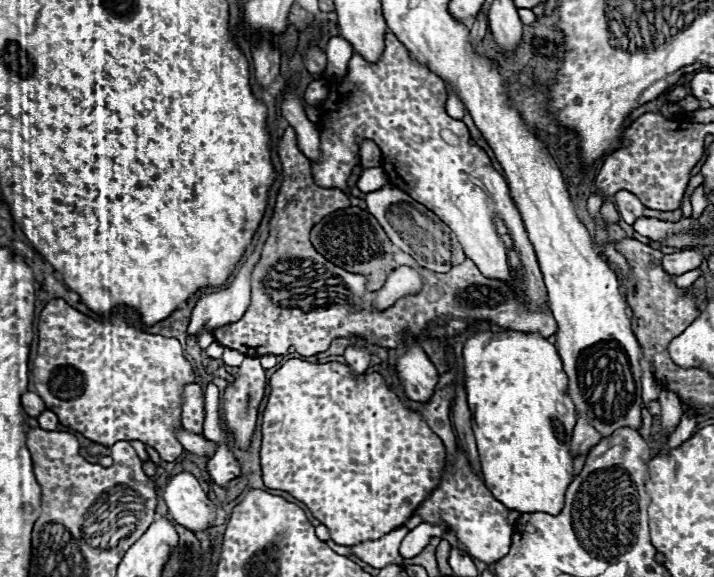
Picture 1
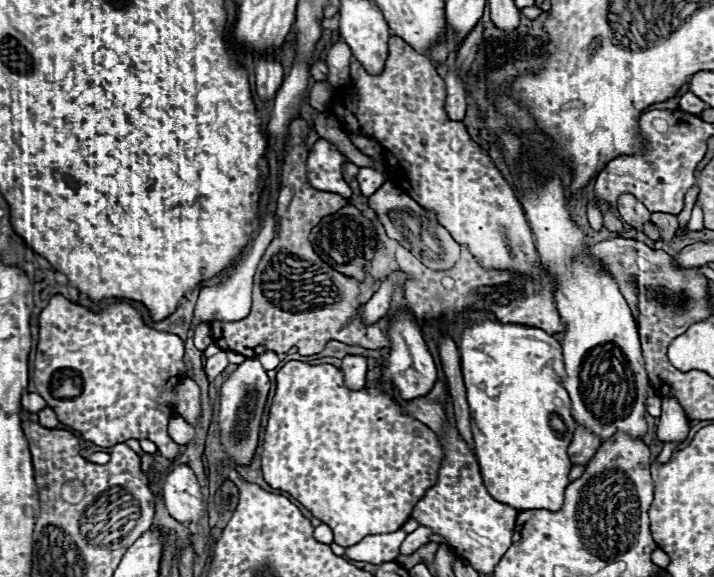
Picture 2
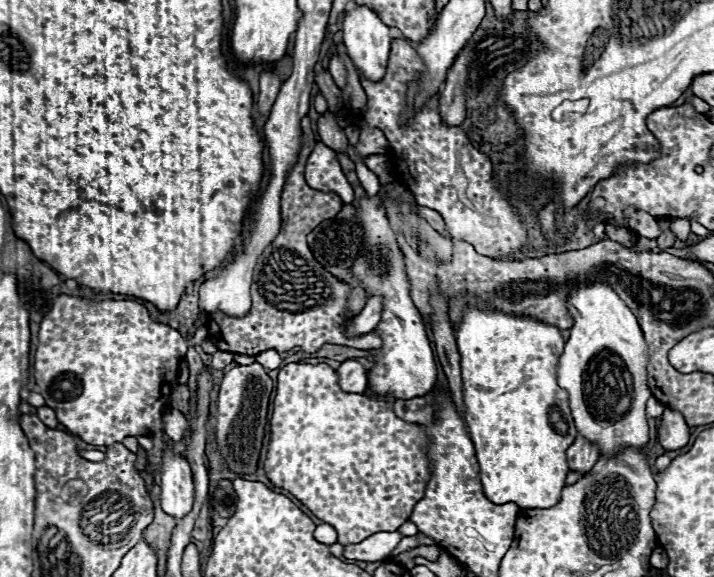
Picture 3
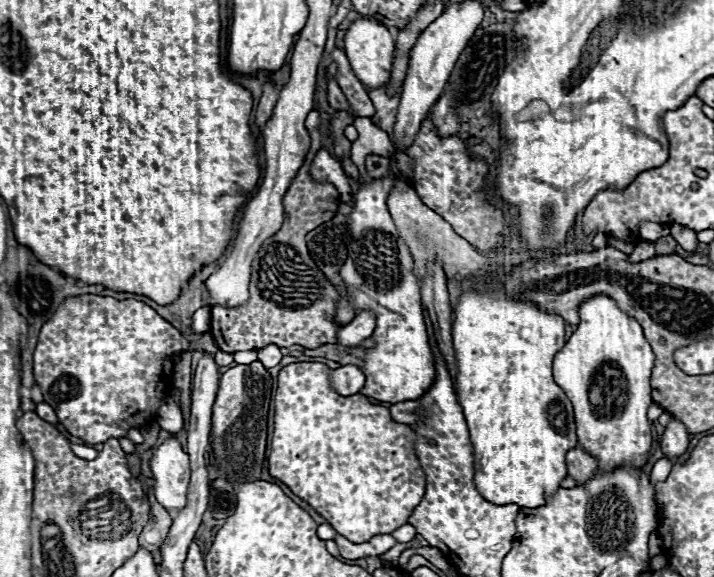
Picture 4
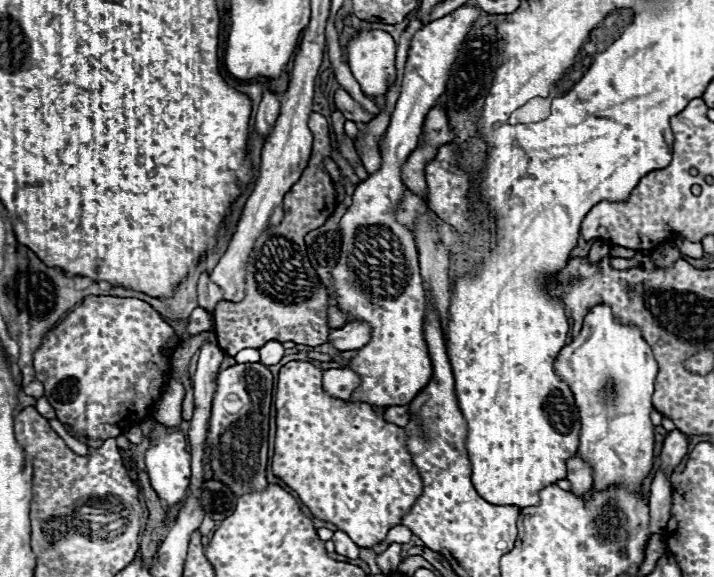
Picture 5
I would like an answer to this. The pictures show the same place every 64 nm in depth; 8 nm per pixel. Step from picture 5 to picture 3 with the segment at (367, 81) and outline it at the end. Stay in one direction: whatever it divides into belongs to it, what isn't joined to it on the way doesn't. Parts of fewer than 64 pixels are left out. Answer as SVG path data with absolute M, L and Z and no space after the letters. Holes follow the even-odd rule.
M354 4L352 8L348 8L344 12L342 18L342 36L344 36L344 46L348 56L352 58L354 66L358 70L362 70L362 74L366 78L370 78L372 82L382 80L386 66L388 66L388 54L390 54L390 36L388 36L388 26L378 18L378 14L374 10L370 10L368 6L358 6Z

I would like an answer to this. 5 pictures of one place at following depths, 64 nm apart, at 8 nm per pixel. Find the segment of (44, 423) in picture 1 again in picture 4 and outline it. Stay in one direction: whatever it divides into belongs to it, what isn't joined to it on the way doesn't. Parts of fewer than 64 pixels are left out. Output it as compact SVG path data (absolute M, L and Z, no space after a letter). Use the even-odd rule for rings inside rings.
M44 402L36 406L36 414L38 414L38 416L44 420L44 422L48 422L48 424L54 424L54 426L58 424L54 408L50 408L50 406L48 406L48 404L44 404Z

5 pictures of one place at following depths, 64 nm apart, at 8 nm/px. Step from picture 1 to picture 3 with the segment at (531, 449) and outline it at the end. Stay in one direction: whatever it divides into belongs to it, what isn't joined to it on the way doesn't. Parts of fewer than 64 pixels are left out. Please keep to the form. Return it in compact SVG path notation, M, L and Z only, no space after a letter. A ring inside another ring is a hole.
M466 306L462 324L456 332L456 342L462 358L466 424L476 448L480 480L486 496L494 504L514 502L518 508L556 506L566 486L566 474L570 472L566 450L576 438L576 426L568 408L568 394L556 380L558 358L564 348L560 330L532 318L516 318L498 310L486 312Z

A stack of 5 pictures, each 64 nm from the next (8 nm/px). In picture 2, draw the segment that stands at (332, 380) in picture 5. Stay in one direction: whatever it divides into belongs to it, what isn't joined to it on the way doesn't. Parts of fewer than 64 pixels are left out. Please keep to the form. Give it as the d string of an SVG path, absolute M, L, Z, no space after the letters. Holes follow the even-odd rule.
M348 354L342 358L342 372L344 372L344 382L352 390L360 390L366 384L366 358L358 354Z

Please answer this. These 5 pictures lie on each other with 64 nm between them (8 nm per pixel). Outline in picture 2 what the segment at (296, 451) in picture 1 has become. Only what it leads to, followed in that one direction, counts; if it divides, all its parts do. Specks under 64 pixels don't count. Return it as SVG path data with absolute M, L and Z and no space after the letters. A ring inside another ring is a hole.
M290 360L286 362L278 374L276 374L276 394L272 398L270 404L270 414L268 414L268 422L266 422L266 432L264 432L264 446L262 446L262 472L264 472L264 480L276 488L276 490L284 490L290 496L294 496L298 502L302 502L318 520L322 520L324 524L328 524L334 532L334 542L340 546L354 546L358 544L364 536L372 536L372 534L388 534L394 532L398 528L402 528L402 524L410 518L412 508L424 498L426 490L432 488L436 484L438 478L438 468L444 460L444 450L442 444L438 440L438 436L422 422L418 422L416 418L408 416L402 412L402 408L398 406L398 402L388 396L384 392L384 388L380 386L378 380L370 380L362 390L350 390L344 384L344 372L332 364L308 364L308 362L298 362L298 360Z

